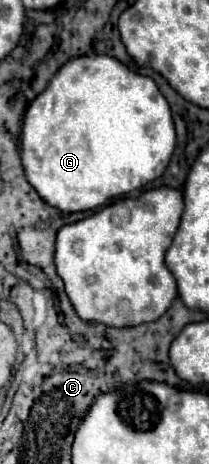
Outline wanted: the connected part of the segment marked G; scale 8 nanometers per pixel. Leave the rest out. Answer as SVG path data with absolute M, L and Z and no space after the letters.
M94 54L80 56L80 58L72 58L68 60L48 82L46 90L42 94L38 94L38 98L34 98L34 102L28 106L26 116L24 116L24 126L22 126L22 166L26 172L28 182L34 186L34 190L52 206L56 206L58 210L62 210L64 214L68 212L78 212L78 210L92 210L102 206L106 200L110 200L112 196L120 196L120 194L128 194L148 182L152 182L154 178L162 176L162 172L166 170L170 156L174 152L174 144L176 144L176 134L174 134L174 122L172 122L172 114L170 114L170 106L166 102L166 98L160 94L156 82L148 76L136 74L132 70L128 70L120 60L112 58L109 55Z

